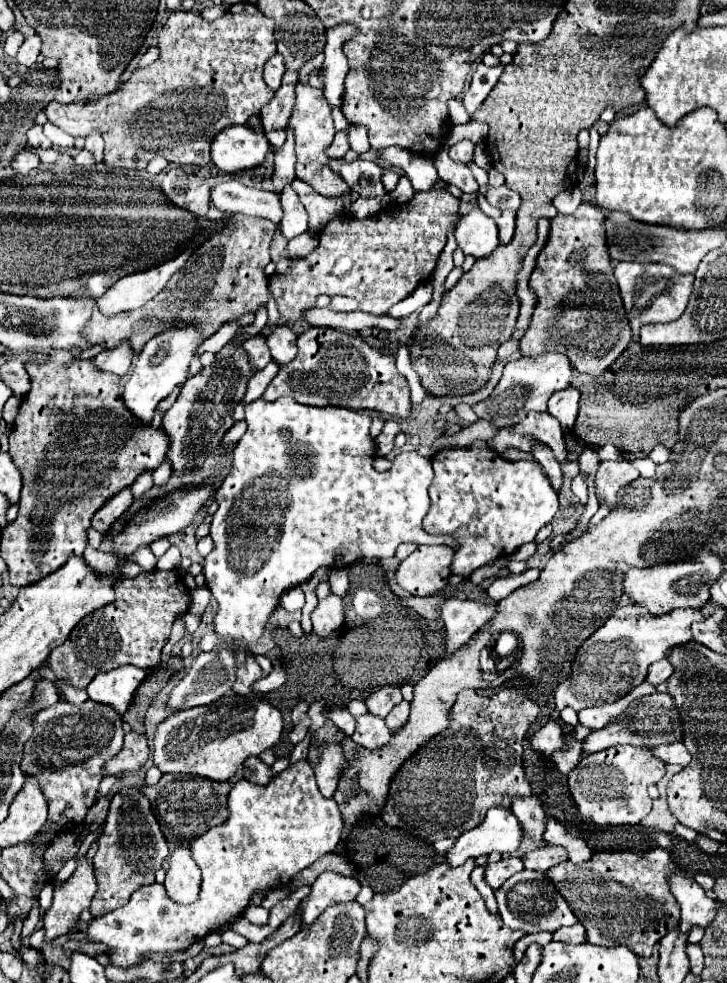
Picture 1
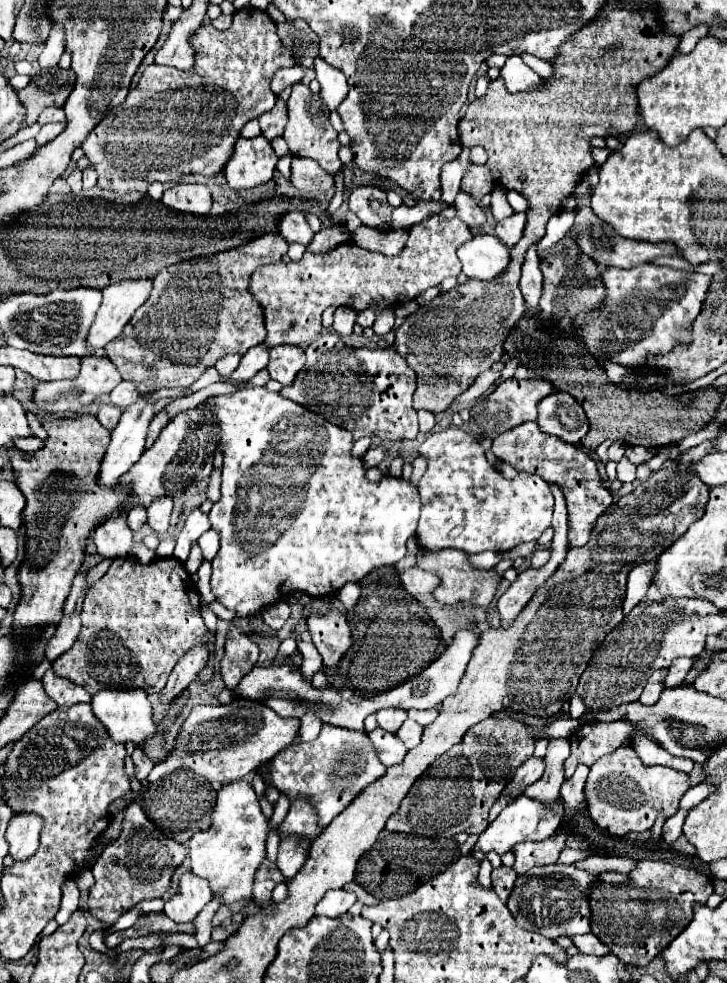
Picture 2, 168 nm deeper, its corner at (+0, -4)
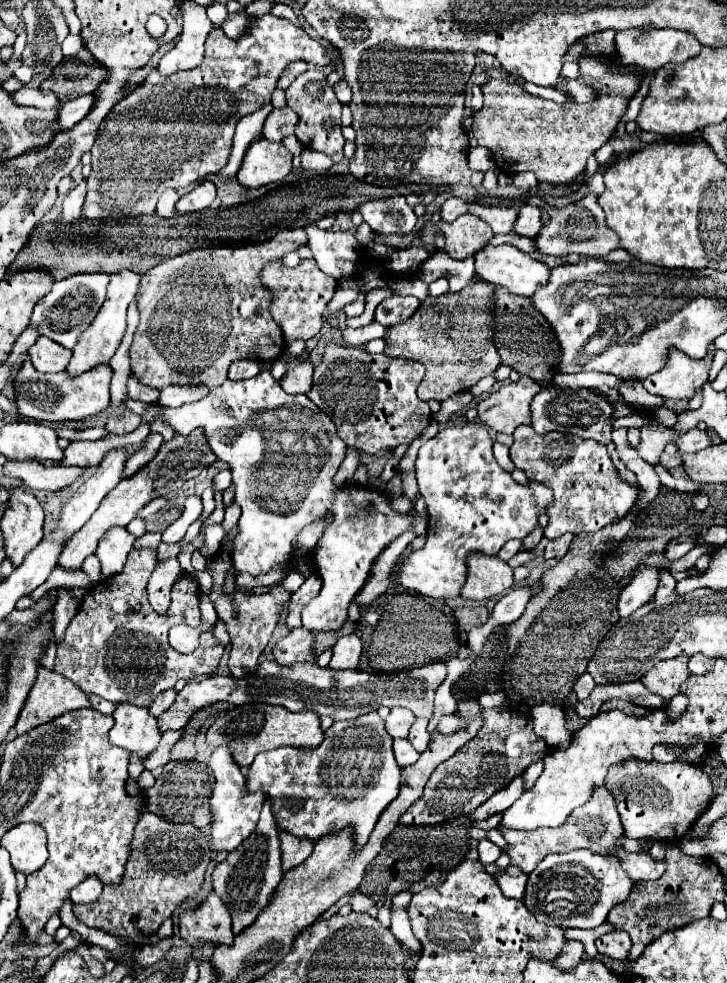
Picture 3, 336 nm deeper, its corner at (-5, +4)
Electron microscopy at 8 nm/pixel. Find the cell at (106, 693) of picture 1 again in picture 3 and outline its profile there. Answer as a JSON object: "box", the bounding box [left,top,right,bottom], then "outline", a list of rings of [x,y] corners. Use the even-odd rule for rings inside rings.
{"box":[109,703,161,759],"outline":[[[117,703],[113,711],[113,727],[109,731],[109,741],[117,747],[137,753],[141,759],[151,753],[161,739],[157,719],[147,707],[137,707],[131,703]]]}

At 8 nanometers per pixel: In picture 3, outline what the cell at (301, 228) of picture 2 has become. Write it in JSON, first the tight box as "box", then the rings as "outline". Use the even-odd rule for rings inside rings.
{"box":[303,223,359,279],"outline":[[[315,223],[303,227],[309,237],[309,249],[321,271],[335,279],[347,279],[355,271],[355,259],[359,259],[359,243],[351,231],[337,233],[319,229]]]}

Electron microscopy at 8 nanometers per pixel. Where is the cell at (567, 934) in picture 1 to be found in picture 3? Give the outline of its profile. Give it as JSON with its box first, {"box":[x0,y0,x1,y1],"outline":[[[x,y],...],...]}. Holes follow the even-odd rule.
{"box":[597,931,631,959],"outline":[[[609,931],[597,939],[597,951],[611,959],[627,959],[631,949],[631,939],[623,931]]]}

